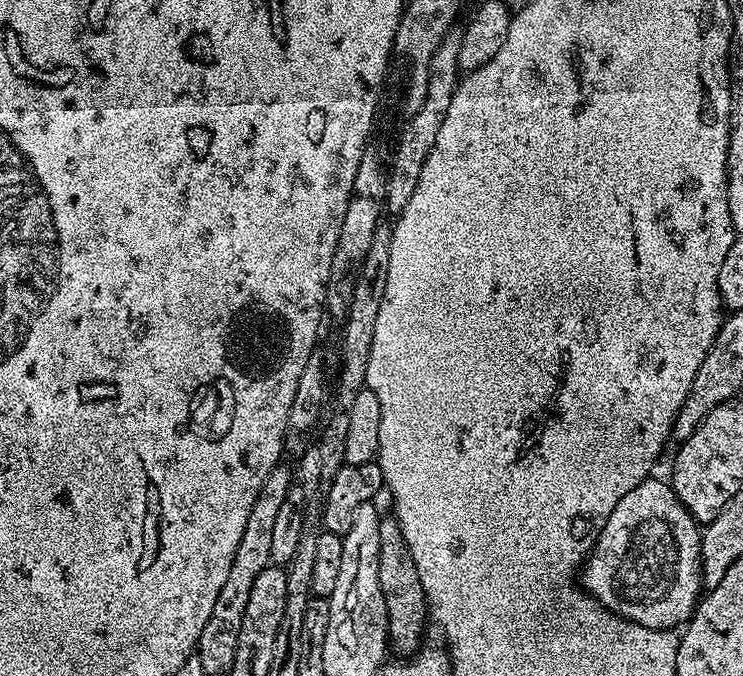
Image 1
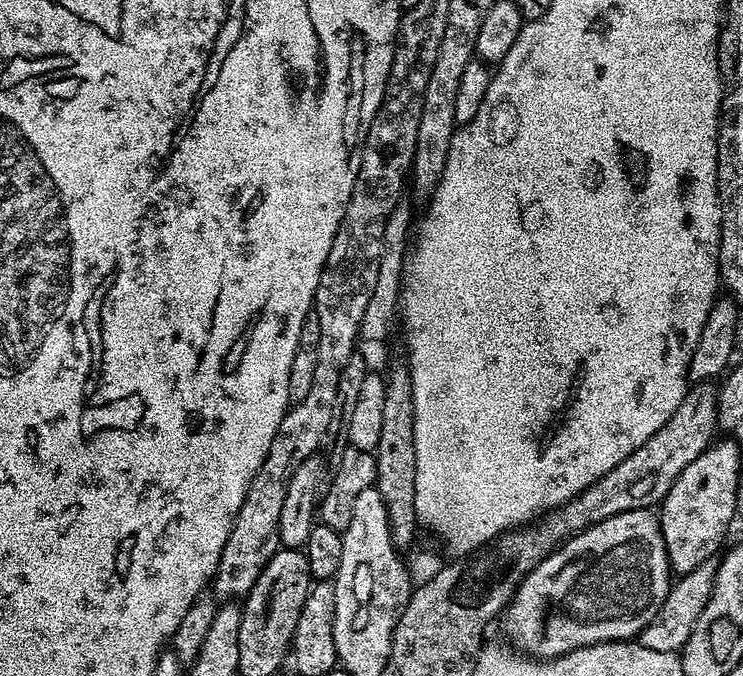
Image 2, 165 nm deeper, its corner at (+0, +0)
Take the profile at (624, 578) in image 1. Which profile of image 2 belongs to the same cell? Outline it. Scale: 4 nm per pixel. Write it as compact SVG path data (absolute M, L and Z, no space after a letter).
M635 508L614 514L582 530L564 541L551 556L540 561L535 570L520 581L507 605L508 621L504 628L517 649L536 658L567 656L575 648L604 644L607 640L631 641L655 620L673 583L674 576L668 567L668 555L657 513L647 508Z

